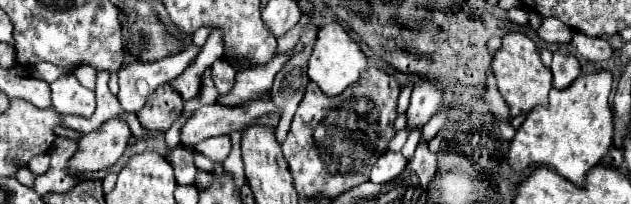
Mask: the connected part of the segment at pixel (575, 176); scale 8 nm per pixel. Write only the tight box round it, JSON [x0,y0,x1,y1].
[509,69,613,185]

